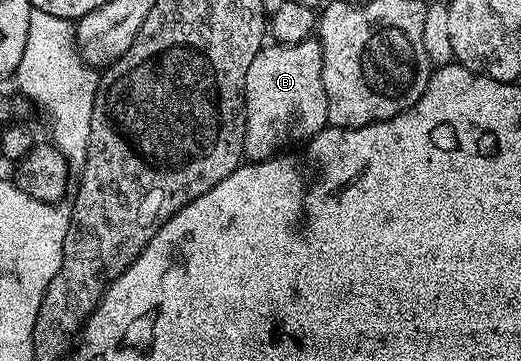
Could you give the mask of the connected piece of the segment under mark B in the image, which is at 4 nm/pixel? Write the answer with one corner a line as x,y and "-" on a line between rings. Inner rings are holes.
310,38
294,44
269,42
262,46
247,70
245,156
253,162
267,160
290,146
312,140
328,124
321,41

